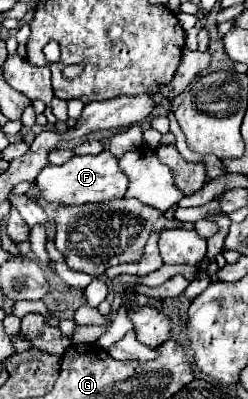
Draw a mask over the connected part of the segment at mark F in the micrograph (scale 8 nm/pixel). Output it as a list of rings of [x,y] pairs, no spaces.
[[[107,149],[99,155],[75,155],[67,163],[47,165],[39,173],[39,193],[47,203],[55,205],[83,205],[119,199],[125,195],[127,183],[129,181],[117,163],[117,157],[113,157]]]

